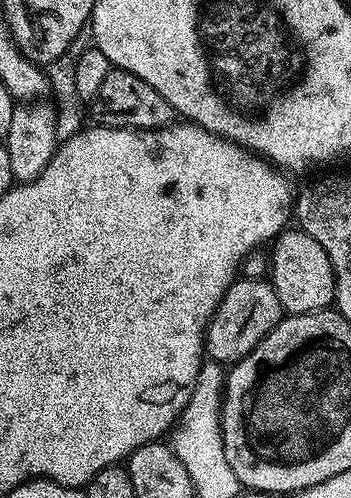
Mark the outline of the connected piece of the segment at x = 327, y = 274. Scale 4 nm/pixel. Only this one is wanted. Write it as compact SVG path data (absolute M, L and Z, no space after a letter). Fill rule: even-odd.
M289 227L277 234L271 248L273 254L270 252L267 257L267 277L275 295L279 295L279 303L286 314L320 313L334 304L335 275L331 267L331 259L327 259L327 251L323 251L323 247L319 247L319 243L311 239L311 235L307 235L300 227L294 229Z

